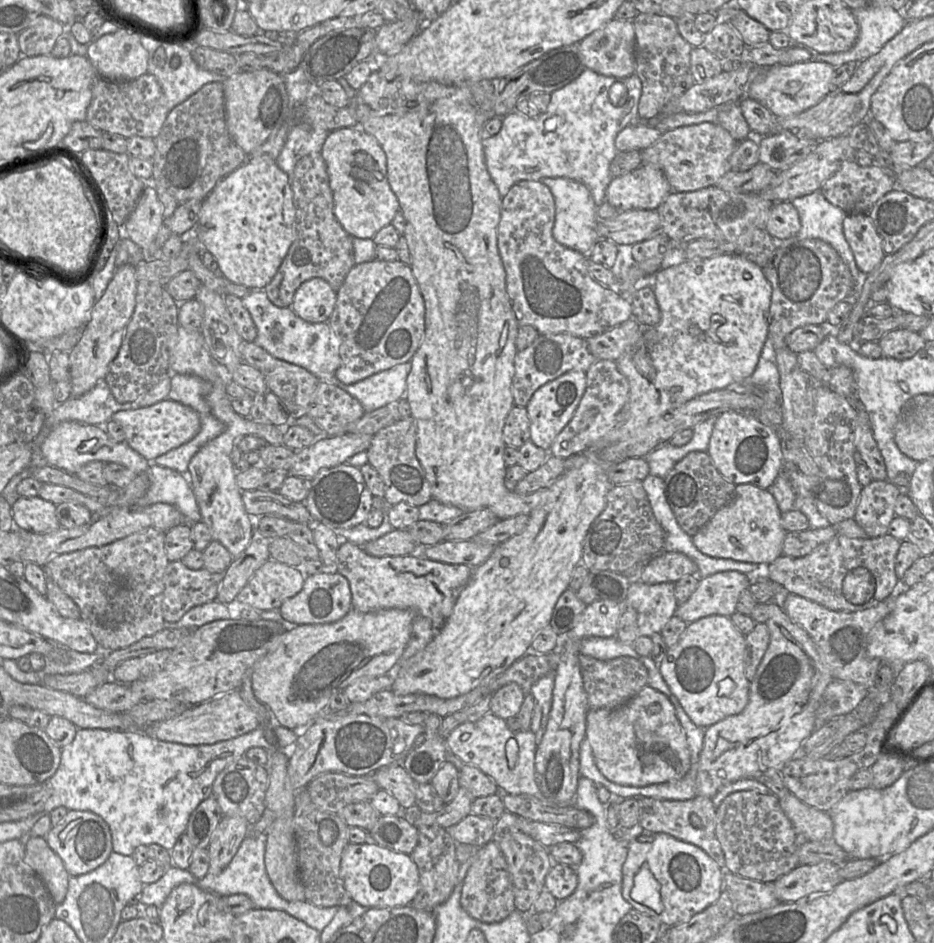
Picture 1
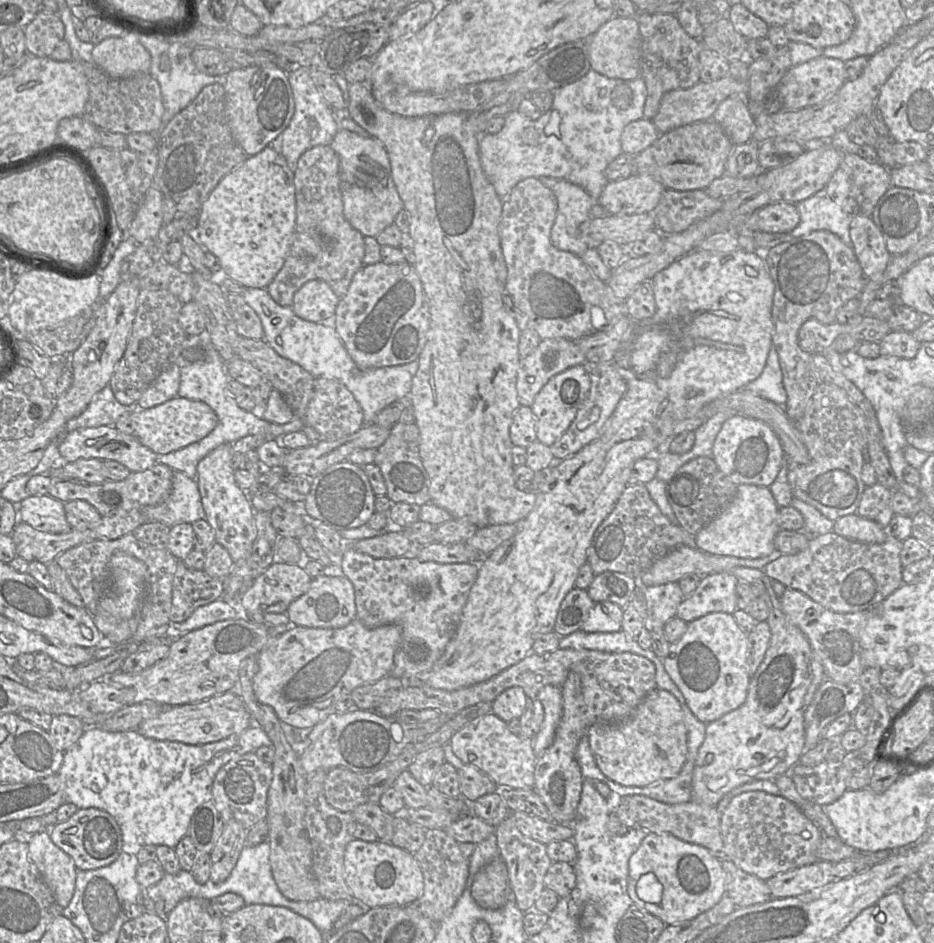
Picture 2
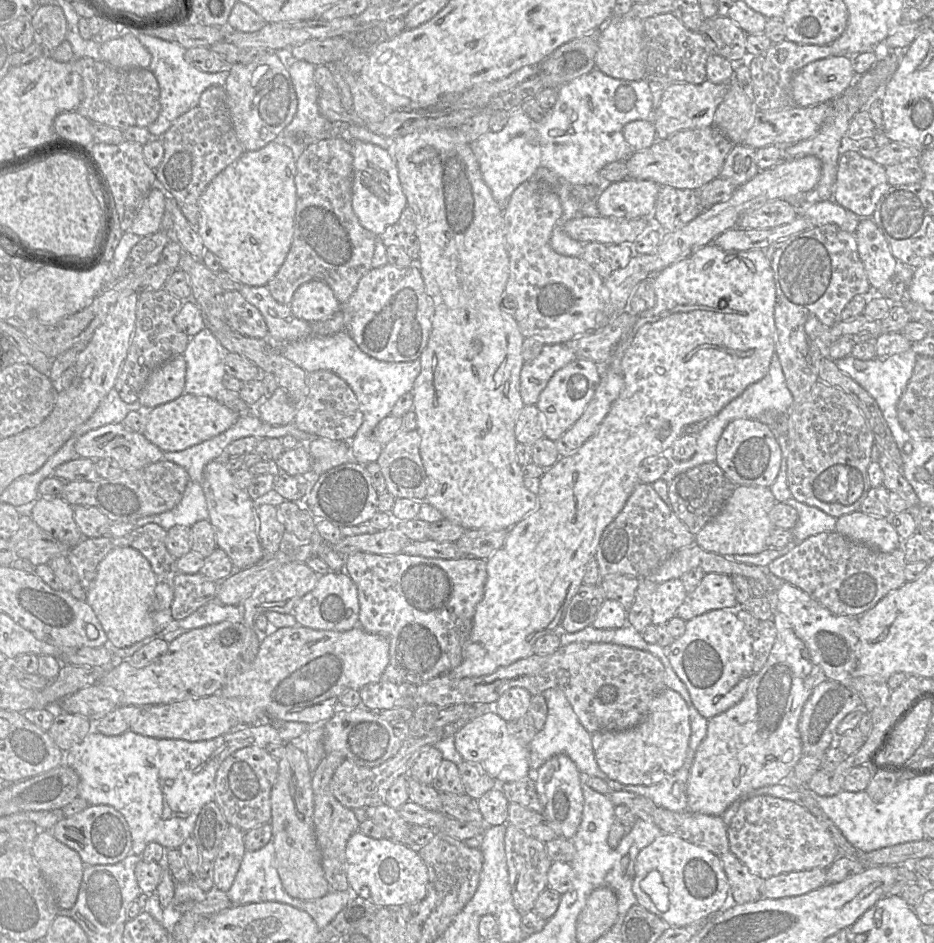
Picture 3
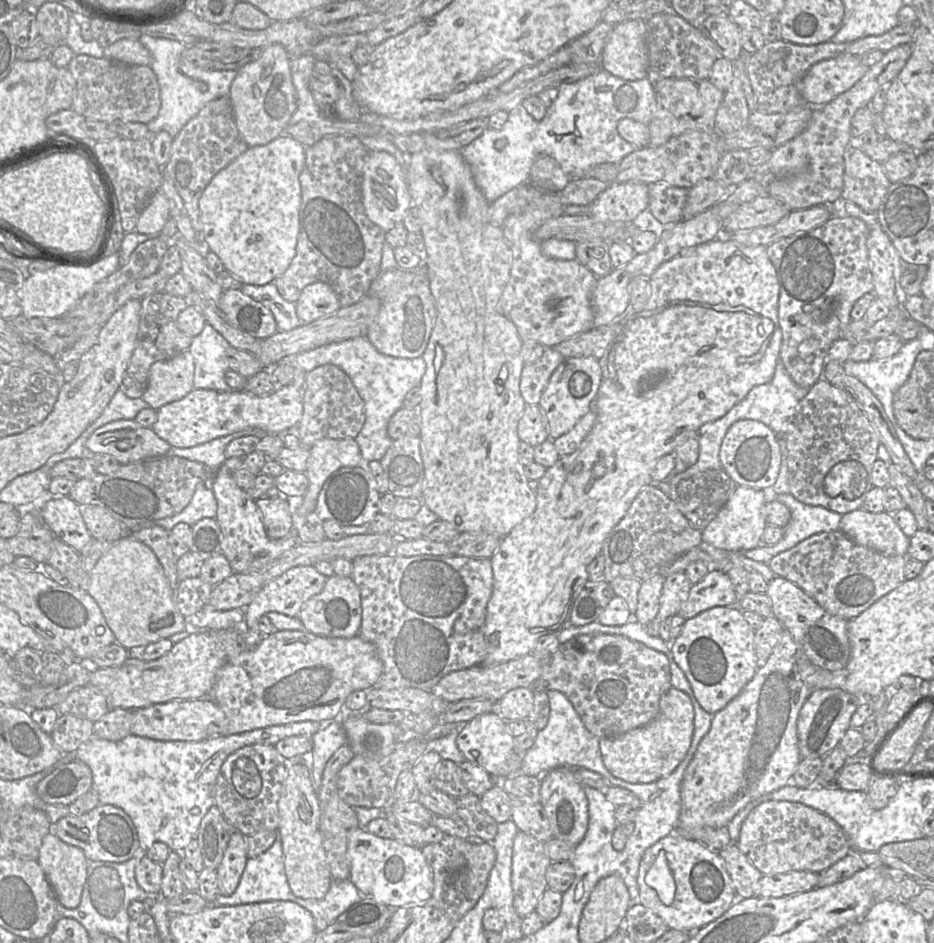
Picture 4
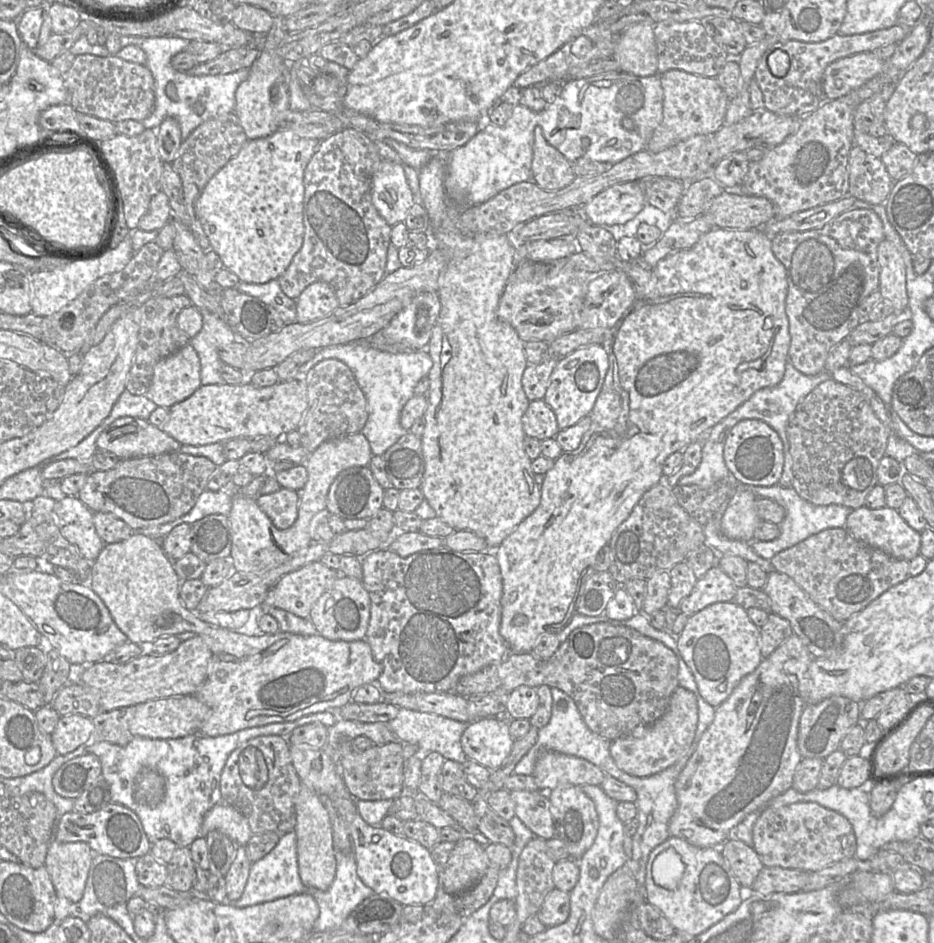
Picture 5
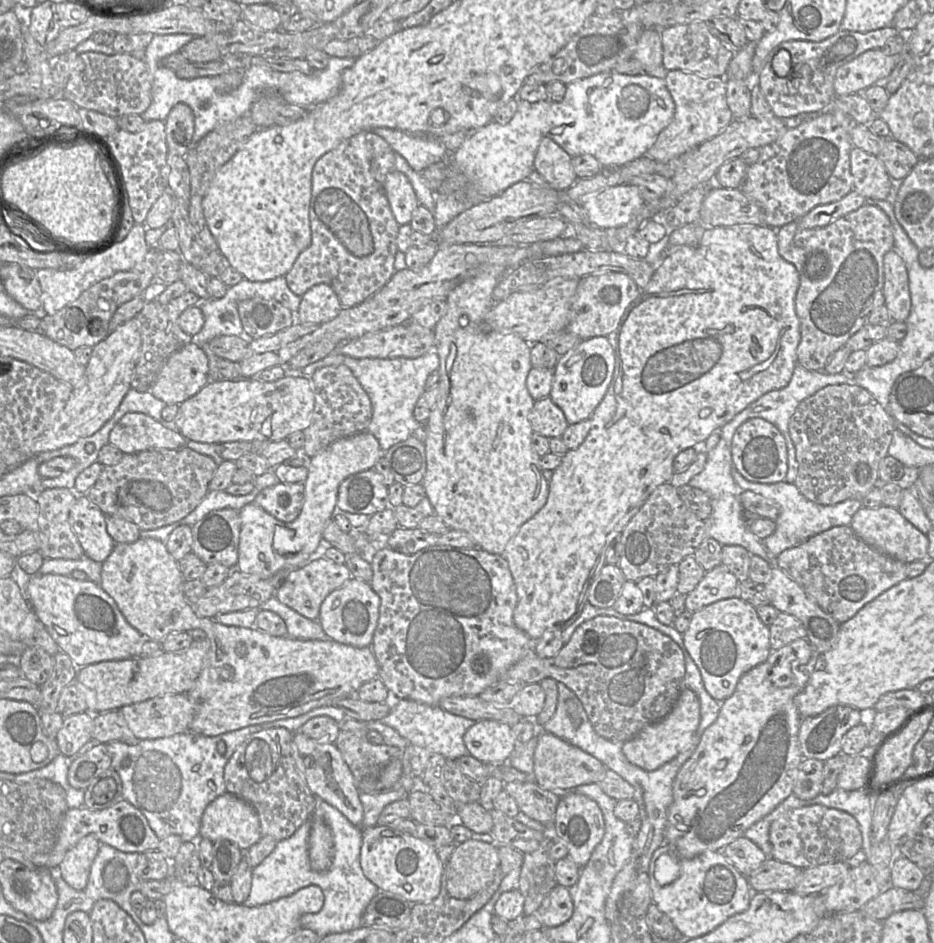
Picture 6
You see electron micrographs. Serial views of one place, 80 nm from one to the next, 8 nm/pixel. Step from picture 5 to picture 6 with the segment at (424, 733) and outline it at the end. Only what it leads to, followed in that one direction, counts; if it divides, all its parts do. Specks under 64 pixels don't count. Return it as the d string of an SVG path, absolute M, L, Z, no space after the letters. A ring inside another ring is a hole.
M398 699L391 701L390 712L381 721L395 729L409 745L419 746L431 753L441 754L448 760L456 760L462 756L470 755L463 742L463 736L475 721L449 713L439 706Z

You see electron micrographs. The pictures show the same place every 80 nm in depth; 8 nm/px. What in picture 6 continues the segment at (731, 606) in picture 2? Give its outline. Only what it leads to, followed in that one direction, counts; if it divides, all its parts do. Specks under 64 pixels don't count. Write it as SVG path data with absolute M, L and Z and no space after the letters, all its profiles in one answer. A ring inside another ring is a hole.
M719 565L706 572L695 589L686 595L685 609L695 613L719 600L738 597L739 583L725 566Z

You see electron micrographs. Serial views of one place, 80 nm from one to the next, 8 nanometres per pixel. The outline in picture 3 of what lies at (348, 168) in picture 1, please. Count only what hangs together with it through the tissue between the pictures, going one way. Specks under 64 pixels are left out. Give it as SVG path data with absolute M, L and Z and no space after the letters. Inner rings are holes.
M359 140L351 141L353 154L352 207L361 225L379 237L385 229L397 224L407 198L403 192L398 169L389 151Z

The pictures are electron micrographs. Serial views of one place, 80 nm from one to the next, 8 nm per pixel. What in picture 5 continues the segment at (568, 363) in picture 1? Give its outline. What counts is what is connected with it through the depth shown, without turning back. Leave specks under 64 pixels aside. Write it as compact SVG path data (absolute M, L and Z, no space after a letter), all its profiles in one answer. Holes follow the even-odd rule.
M550 356L539 364L528 364L522 376L522 387L529 401L541 400L544 398L549 381L558 359L562 357Z

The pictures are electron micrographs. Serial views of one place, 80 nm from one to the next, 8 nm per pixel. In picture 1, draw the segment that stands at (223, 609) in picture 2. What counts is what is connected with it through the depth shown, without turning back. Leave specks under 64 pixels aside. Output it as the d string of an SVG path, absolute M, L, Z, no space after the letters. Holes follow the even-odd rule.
M218 601L208 602L193 607L177 622L164 622L164 629L197 629L217 620L230 619L230 613L225 604Z

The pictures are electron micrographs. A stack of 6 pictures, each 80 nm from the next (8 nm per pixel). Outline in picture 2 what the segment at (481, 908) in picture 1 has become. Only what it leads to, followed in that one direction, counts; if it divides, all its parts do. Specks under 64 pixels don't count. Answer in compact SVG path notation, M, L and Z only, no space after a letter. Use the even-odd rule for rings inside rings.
M498 856L474 876L471 896L482 908L498 909L510 898L512 892L507 867Z

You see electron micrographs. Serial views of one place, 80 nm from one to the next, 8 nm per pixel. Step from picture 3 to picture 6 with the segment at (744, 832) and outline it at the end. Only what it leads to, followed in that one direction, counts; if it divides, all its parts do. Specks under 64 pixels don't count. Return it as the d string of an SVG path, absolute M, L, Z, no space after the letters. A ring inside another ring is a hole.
M821 804L807 805L784 812L769 828L770 857L800 869L821 864L853 862L861 855L862 834L857 820L847 812Z

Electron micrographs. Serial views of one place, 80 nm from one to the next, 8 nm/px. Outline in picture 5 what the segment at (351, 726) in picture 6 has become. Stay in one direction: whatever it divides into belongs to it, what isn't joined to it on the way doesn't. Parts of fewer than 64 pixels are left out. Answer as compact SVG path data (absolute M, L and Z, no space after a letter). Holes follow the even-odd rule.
M342 740L337 748L338 766L346 789L354 800L394 800L404 793L403 773L405 762L400 742L391 742L382 746L373 746L356 753L352 750L352 740Z

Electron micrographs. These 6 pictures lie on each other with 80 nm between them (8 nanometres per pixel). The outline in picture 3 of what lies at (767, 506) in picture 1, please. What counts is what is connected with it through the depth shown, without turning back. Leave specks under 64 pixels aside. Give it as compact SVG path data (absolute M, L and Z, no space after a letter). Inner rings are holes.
M736 486L724 509L695 535L695 544L721 556L756 555L765 551L766 540L773 530L769 514L775 503L770 487Z

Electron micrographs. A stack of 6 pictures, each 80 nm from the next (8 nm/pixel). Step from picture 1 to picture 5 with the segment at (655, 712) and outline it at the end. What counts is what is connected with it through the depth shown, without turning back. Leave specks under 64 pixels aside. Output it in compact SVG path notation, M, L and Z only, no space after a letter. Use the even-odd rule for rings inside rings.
M677 687L672 693L664 715L653 724L638 727L630 734L611 741L609 750L615 764L622 771L648 777L675 764L692 745L698 722L697 699L693 692Z

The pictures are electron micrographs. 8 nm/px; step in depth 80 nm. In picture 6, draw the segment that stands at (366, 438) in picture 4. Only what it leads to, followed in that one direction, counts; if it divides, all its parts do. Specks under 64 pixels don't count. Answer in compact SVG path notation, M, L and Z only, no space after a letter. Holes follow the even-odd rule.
M430 351L417 358L353 358L332 352L326 357L305 366L302 375L311 378L322 367L345 365L351 369L362 388L368 394L372 405L372 418L367 427L379 441L383 452L413 435L419 426L413 411L419 397L426 391L425 383L430 373L438 370L439 355Z

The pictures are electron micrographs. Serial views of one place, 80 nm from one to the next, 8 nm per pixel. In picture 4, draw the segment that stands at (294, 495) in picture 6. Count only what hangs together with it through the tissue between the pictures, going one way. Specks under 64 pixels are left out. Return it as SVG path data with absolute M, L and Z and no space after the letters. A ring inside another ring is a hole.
M287 496L281 498L259 498L256 505L261 512L267 536L278 540L285 537L292 527L292 515Z

